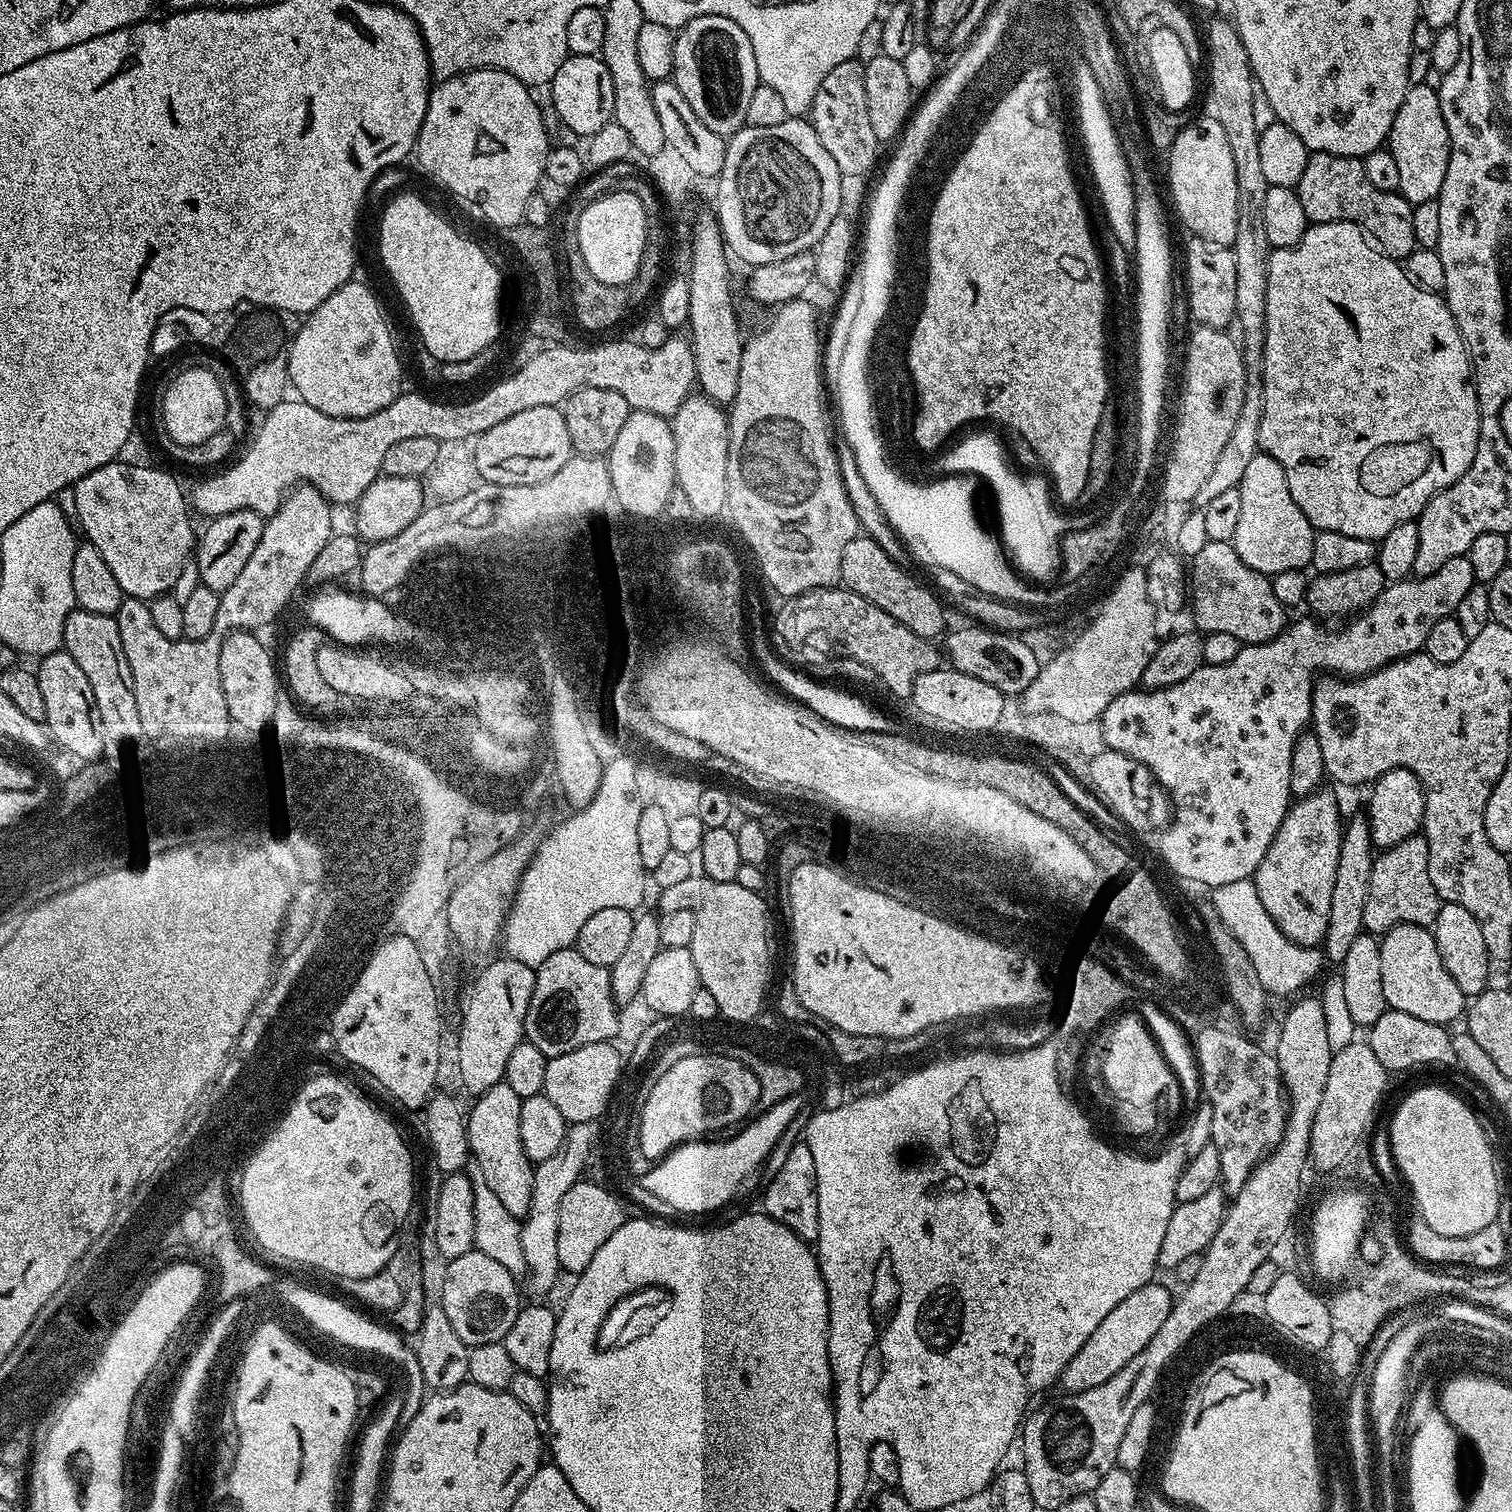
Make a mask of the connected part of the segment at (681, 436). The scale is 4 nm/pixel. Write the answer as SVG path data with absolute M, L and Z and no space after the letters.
M690 394L678 406L678 410L670 417L672 433L674 434L674 470L676 471L676 486L682 487L684 493L690 498L690 503L697 517L716 516L723 513L726 509L726 458L728 457L728 418L725 409L721 405L715 404L708 396L703 394Z

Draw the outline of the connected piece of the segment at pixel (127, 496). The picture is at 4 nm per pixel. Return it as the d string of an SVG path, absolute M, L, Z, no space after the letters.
M113 462L82 477L74 486L75 492L75 519L78 521L79 531L84 531L88 535L85 536L87 543L94 545L98 554L106 558L106 566L110 566L110 574L118 578L118 586L122 586L125 597L151 602L157 596L171 593L194 552L192 524L188 521L190 504L189 501L188 504L184 501L184 492L180 489L179 482L158 466L143 468Z

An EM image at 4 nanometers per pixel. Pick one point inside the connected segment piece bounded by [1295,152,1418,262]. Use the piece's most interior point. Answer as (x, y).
(1332, 188)

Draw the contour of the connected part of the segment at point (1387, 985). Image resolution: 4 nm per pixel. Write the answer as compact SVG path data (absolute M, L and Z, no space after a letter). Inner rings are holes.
M1396 924L1383 933L1380 945L1380 965L1382 966L1382 994L1384 1003L1393 1012L1405 1012L1414 1018L1422 1018L1422 1022L1451 1025L1456 1015L1463 1013L1466 1008L1466 997L1458 990L1458 982L1450 978L1442 958L1438 954L1436 937L1427 927L1418 924Z

